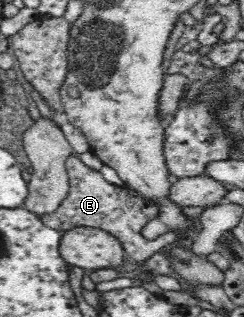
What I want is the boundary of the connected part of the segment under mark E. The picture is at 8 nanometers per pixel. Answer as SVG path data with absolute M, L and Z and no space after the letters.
M70 156L65 163L69 174L70 191L66 199L60 203L60 207L54 213L42 215L40 219L47 227L54 228L58 232L71 231L76 227L98 228L117 237L122 243L123 249L127 251L136 262L146 262L152 258L166 245L178 241L178 234L174 232L161 237L148 240L143 237L143 230L159 214L159 207L153 202L144 199L135 190L128 187L116 186L106 180L100 171L90 169L80 158Z

